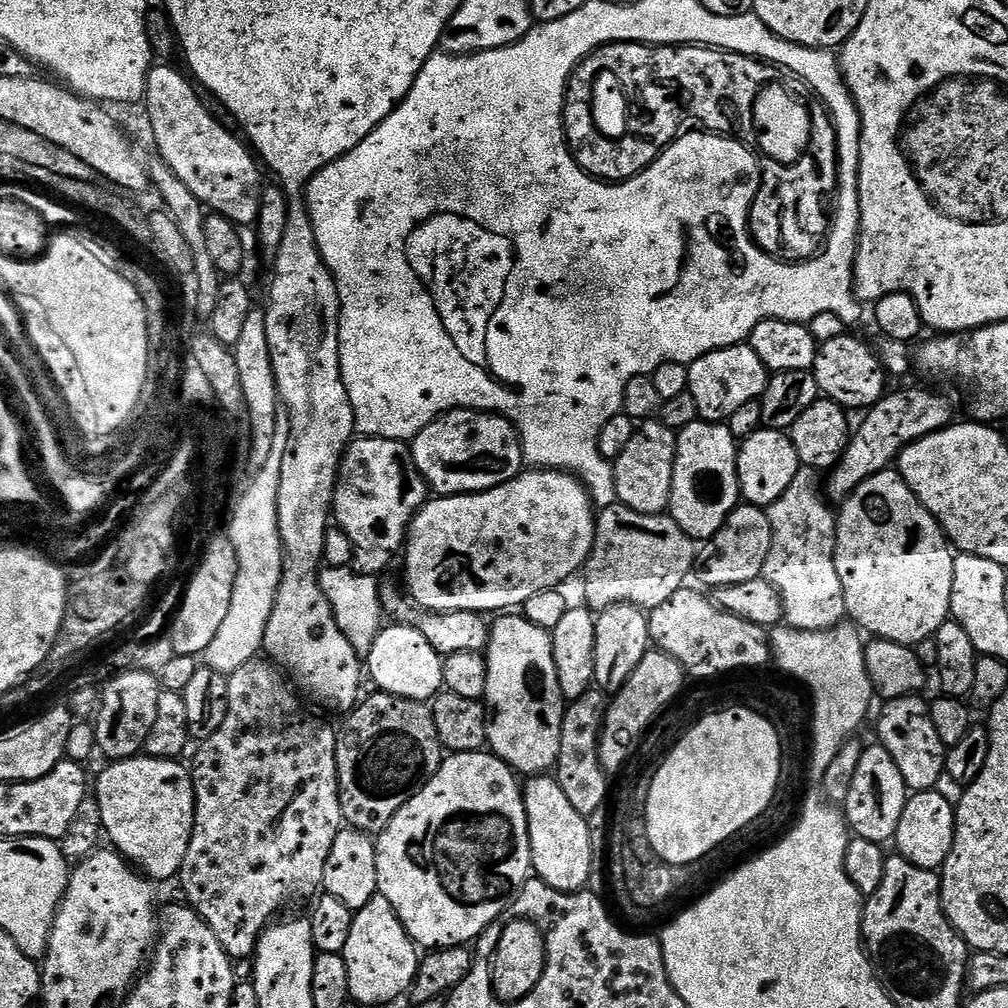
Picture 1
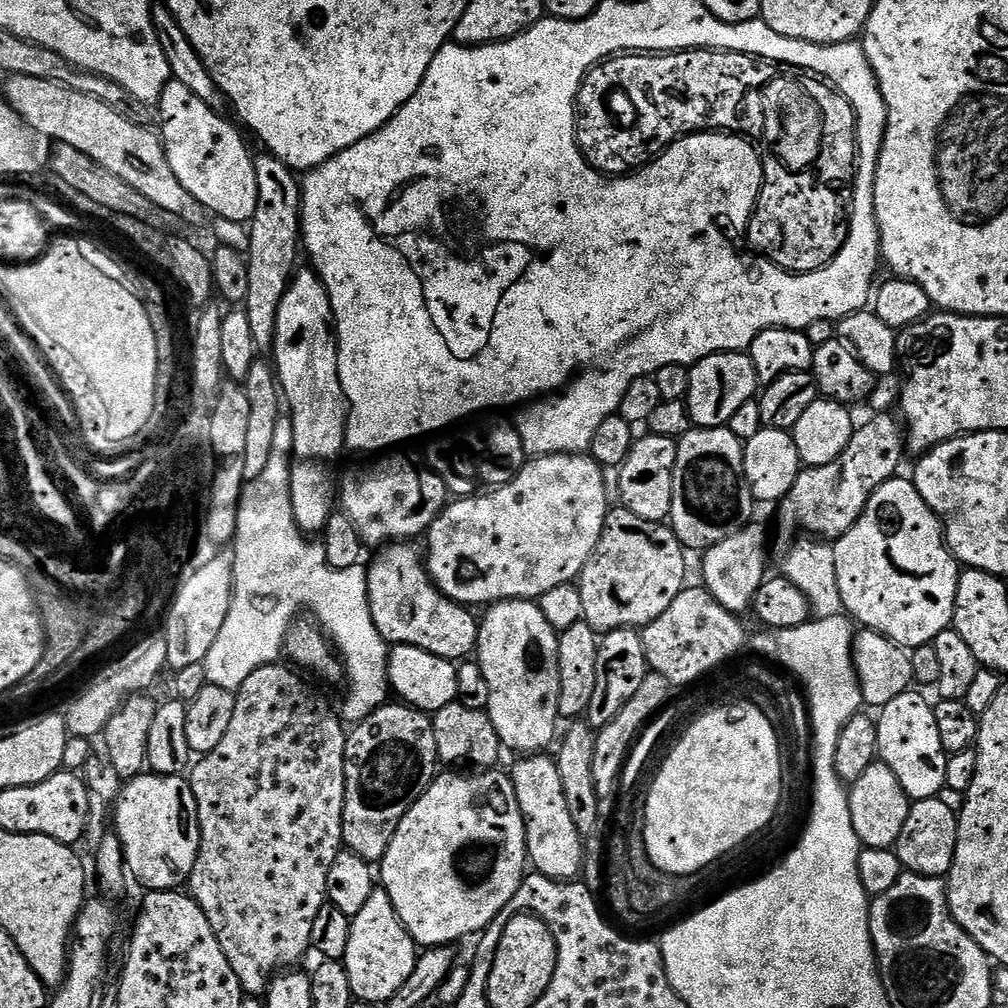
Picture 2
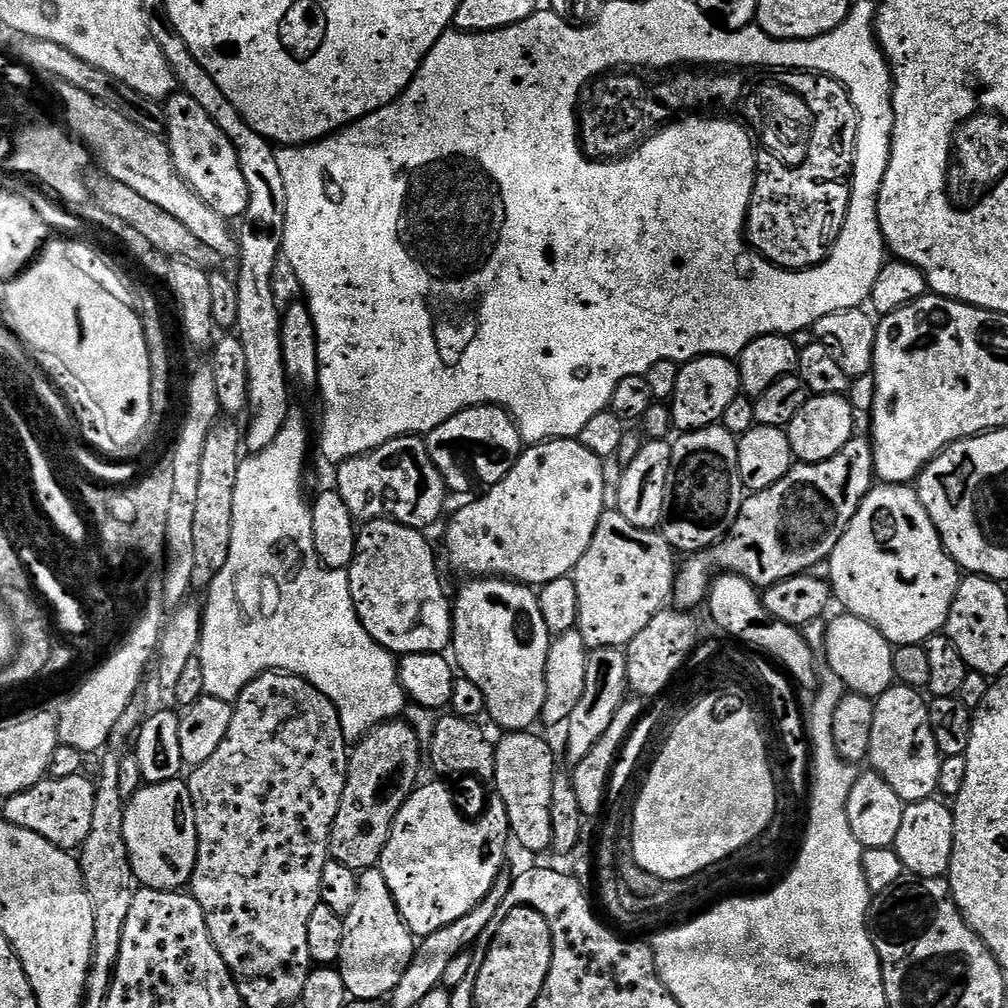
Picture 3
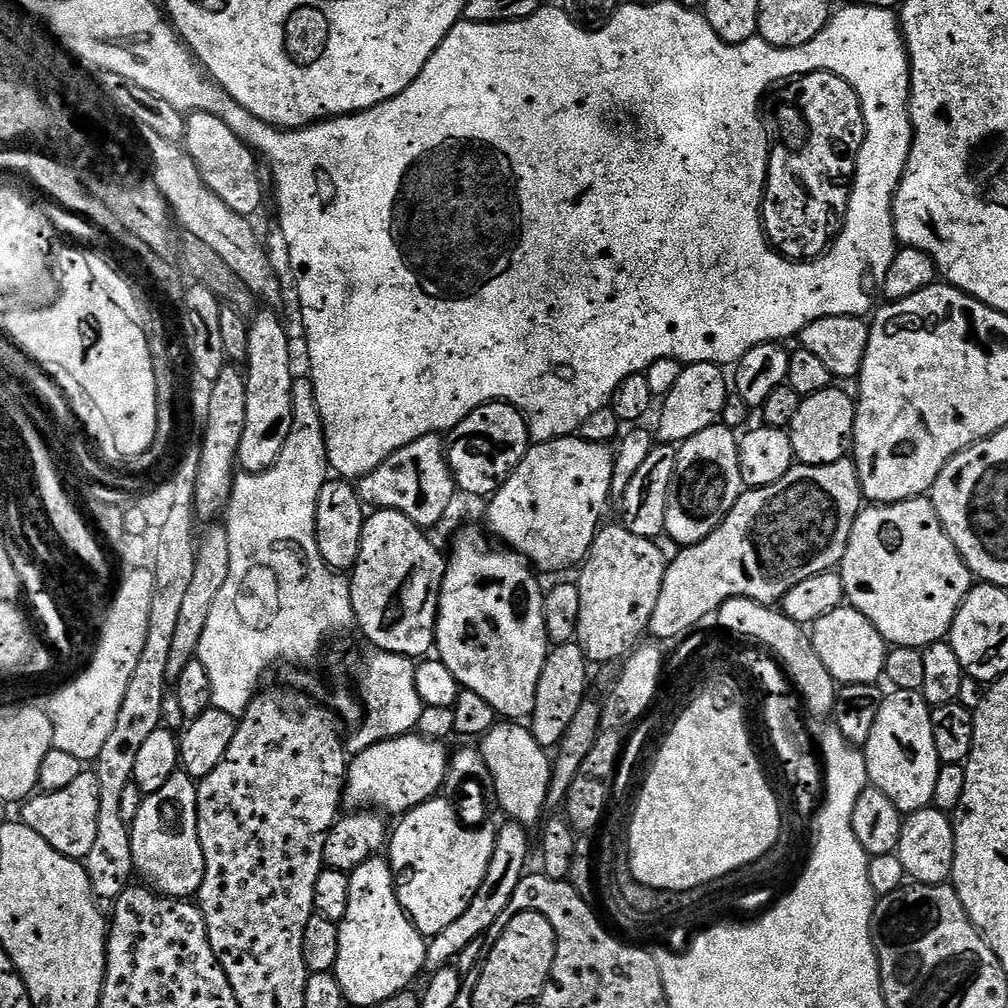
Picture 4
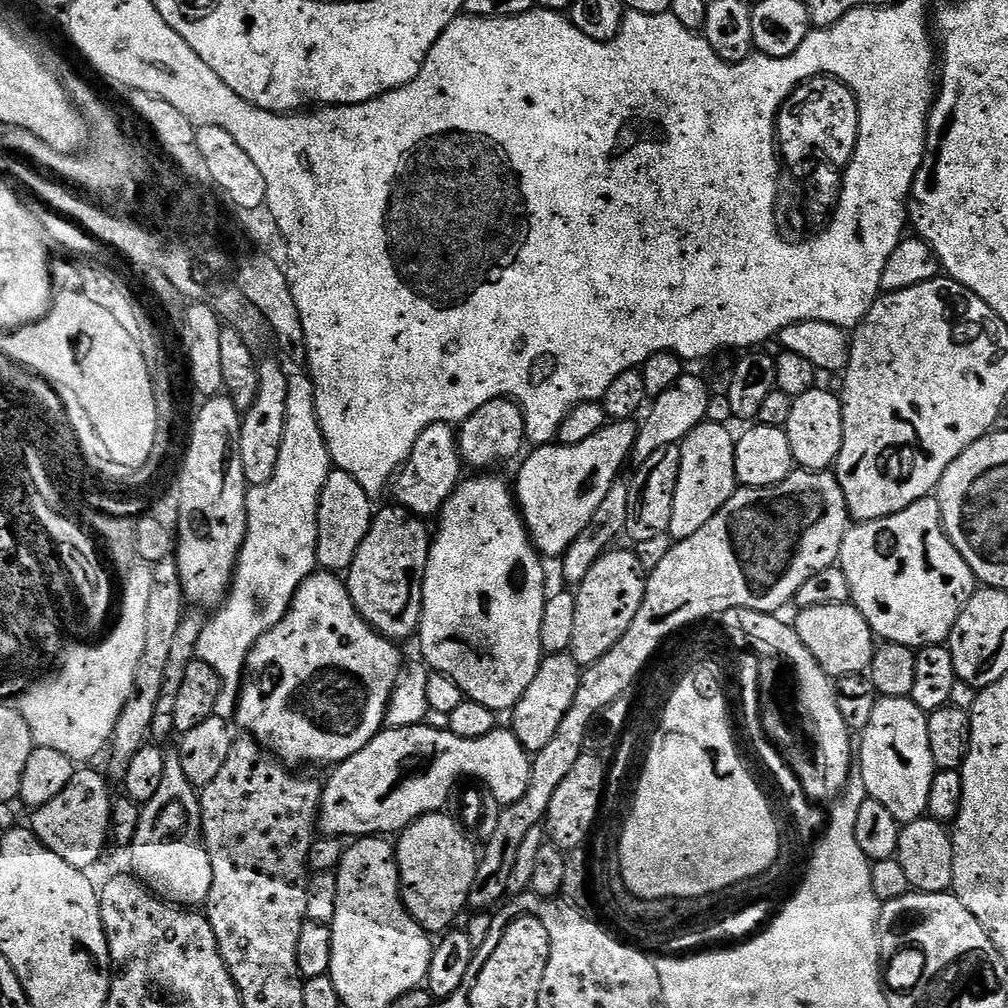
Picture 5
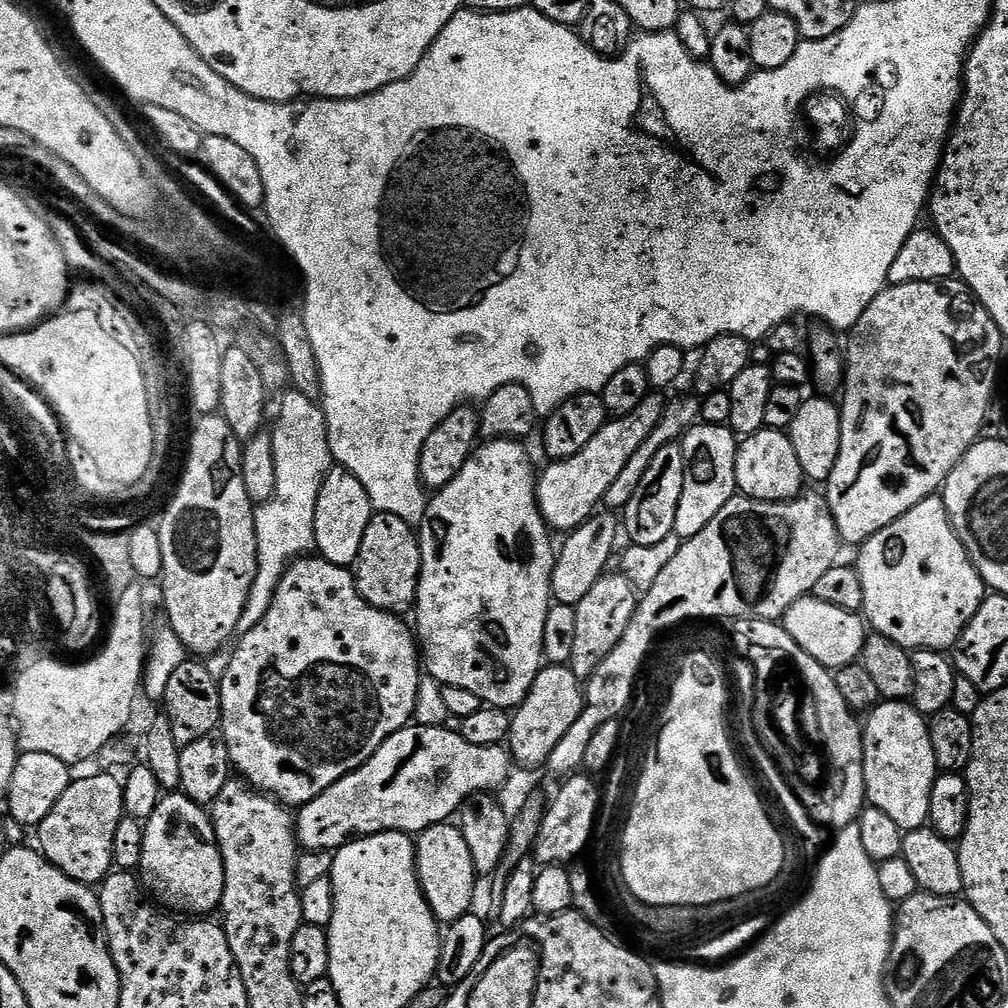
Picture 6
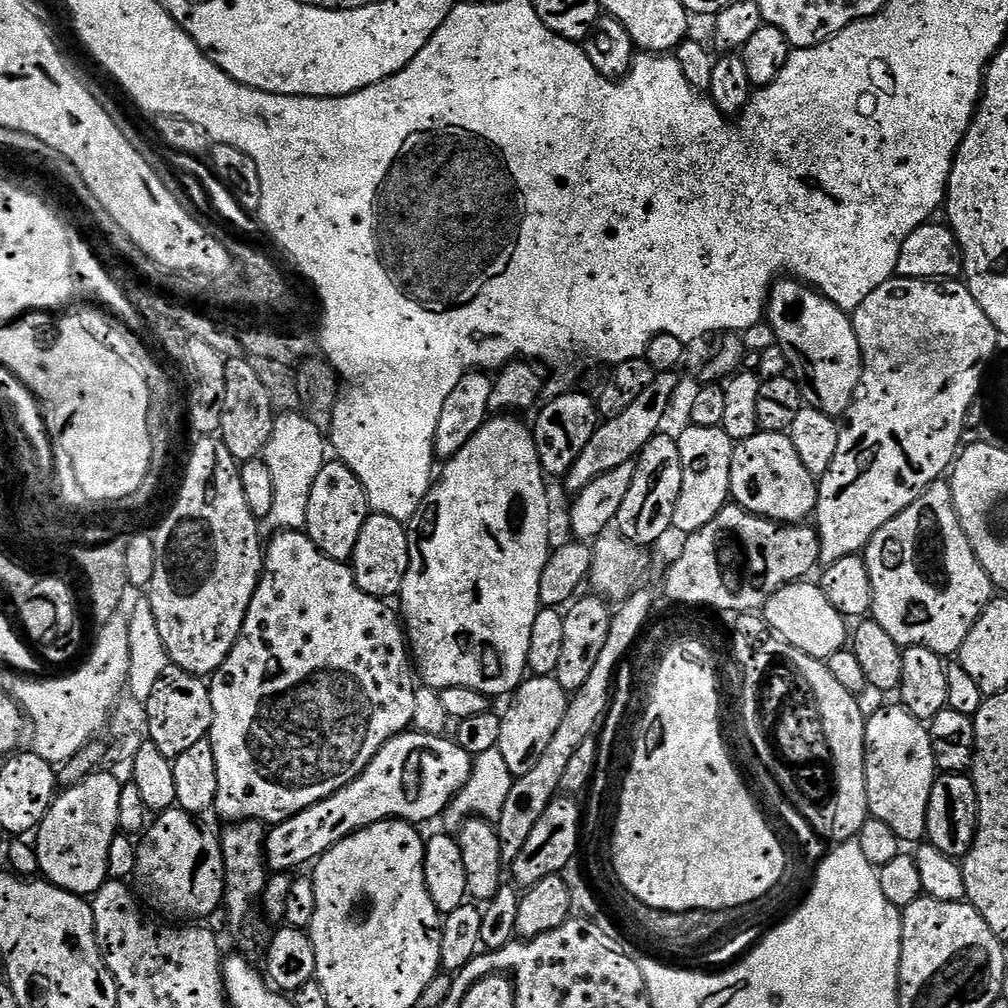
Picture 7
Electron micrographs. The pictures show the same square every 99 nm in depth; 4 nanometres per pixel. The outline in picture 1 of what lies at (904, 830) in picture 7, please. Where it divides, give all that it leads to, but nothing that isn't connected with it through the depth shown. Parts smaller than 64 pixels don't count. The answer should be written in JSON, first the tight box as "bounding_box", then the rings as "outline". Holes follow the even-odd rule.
{"bounding_box":[878,694,946,792],"outline":[[[913,694],[887,701],[883,705],[884,713],[880,716],[878,740],[886,750],[890,750],[890,758],[894,758],[898,770],[902,770],[902,778],[909,790],[930,792],[935,789],[939,776],[945,772],[946,749],[942,738],[938,738],[938,730],[934,730],[934,722],[928,713],[929,701],[920,698]]]}

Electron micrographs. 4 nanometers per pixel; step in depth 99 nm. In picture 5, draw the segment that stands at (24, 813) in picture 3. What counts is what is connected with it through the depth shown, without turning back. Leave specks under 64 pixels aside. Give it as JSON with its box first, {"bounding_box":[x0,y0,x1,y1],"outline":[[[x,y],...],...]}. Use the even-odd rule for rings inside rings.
{"bounding_box":[30,766,114,870],"outline":[[[84,766],[76,771],[74,778],[70,778],[66,790],[62,790],[58,798],[50,798],[46,806],[31,813],[30,830],[46,847],[54,850],[62,862],[70,862],[70,866],[81,870],[92,870],[104,847],[110,844],[113,803],[114,796],[108,793],[107,782],[92,766]]]}

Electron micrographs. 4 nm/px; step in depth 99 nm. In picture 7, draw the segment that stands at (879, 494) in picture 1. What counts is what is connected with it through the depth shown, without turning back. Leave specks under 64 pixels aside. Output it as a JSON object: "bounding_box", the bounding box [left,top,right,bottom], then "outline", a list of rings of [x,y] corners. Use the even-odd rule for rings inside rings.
{"bounding_box":[862,478,994,658],"outline":[[[941,478],[931,484],[909,508],[886,522],[886,526],[874,534],[862,555],[870,570],[874,590],[871,619],[878,621],[882,630],[886,630],[886,634],[901,646],[928,648],[941,658],[955,657],[962,642],[966,642],[966,634],[974,630],[974,622],[978,622],[986,605],[994,599],[992,579],[978,562],[962,530],[952,501],[952,486],[947,479]]]}

